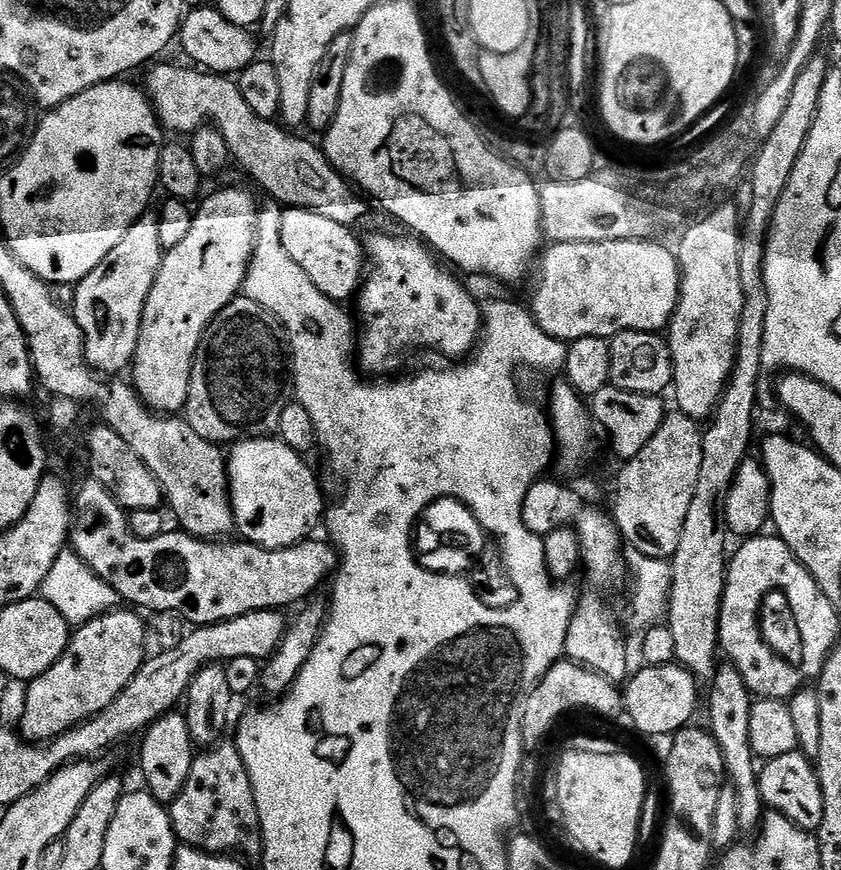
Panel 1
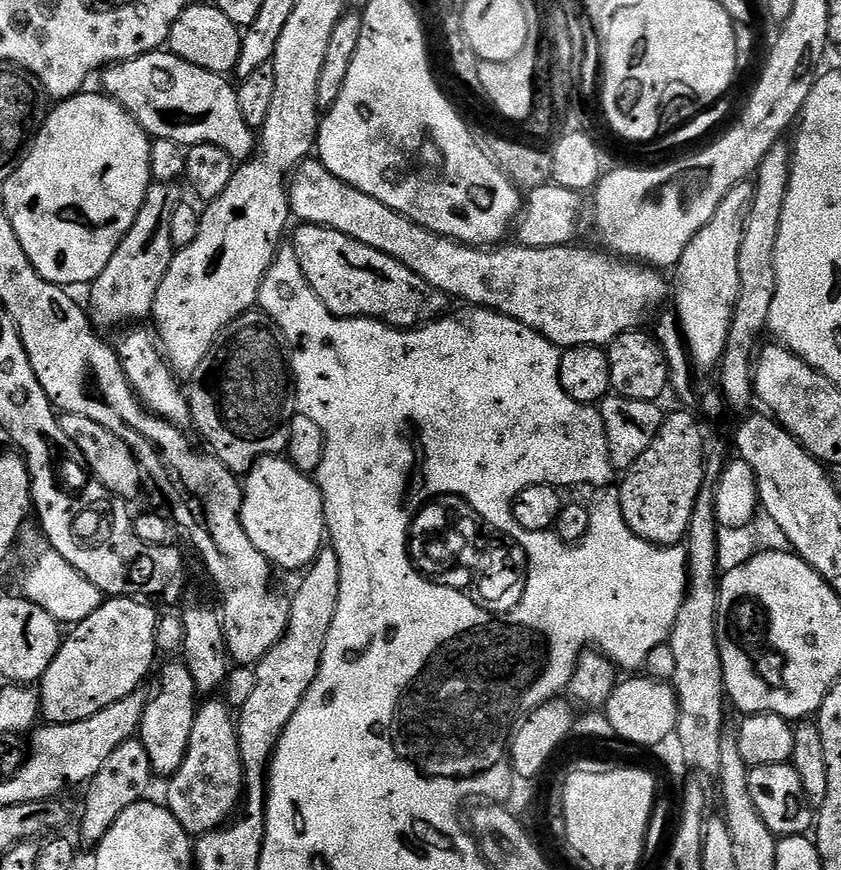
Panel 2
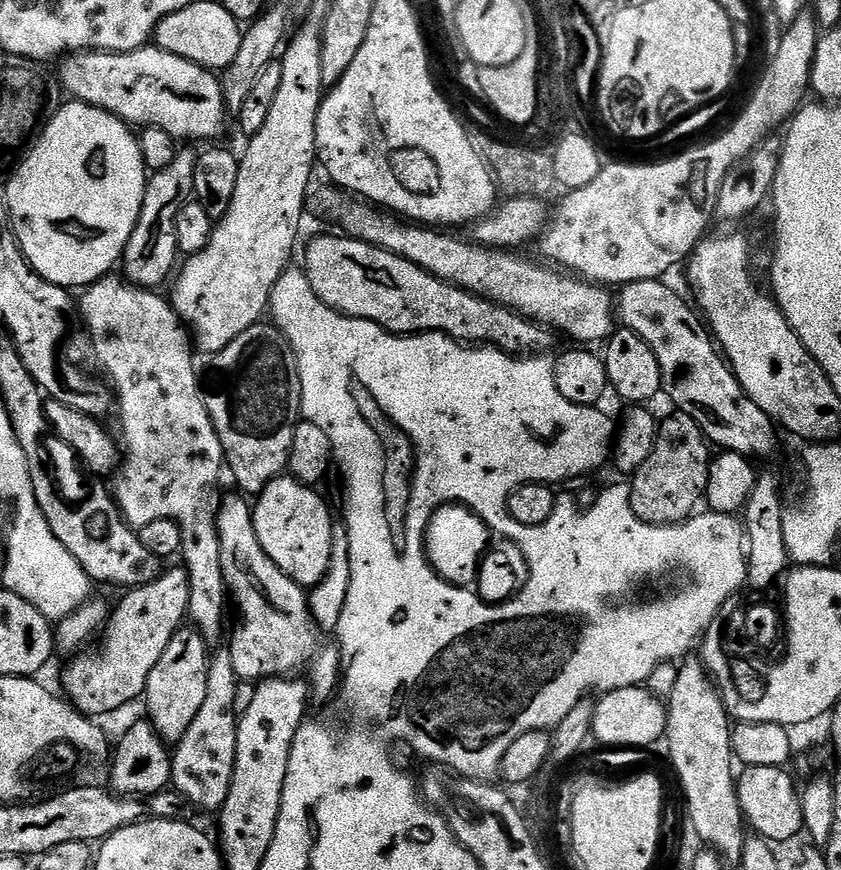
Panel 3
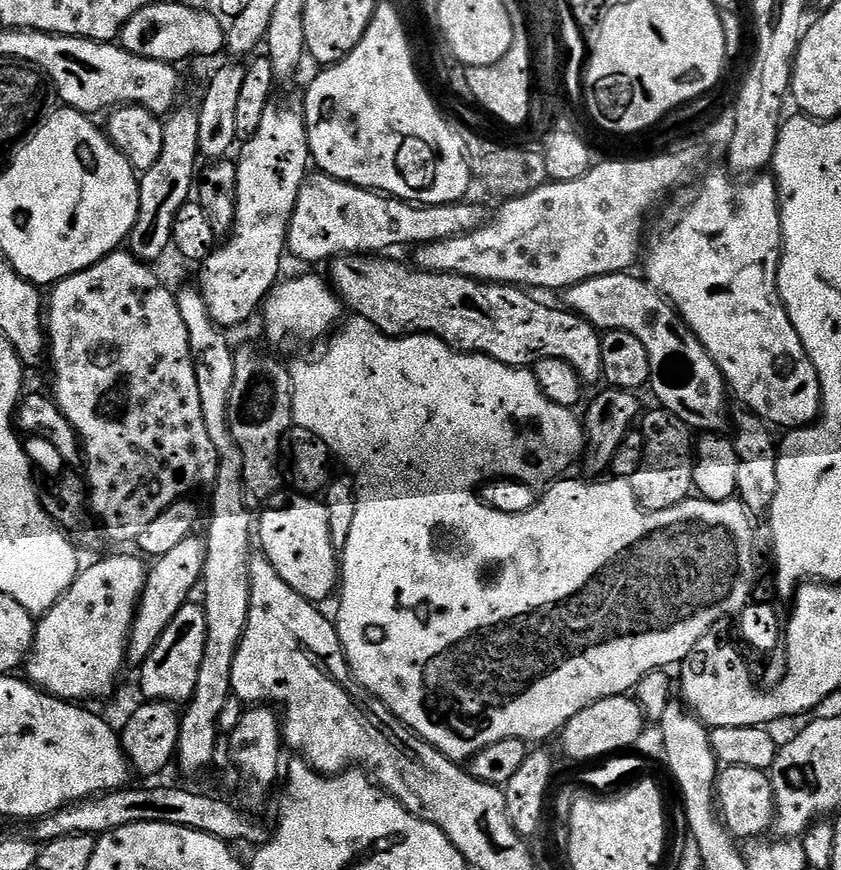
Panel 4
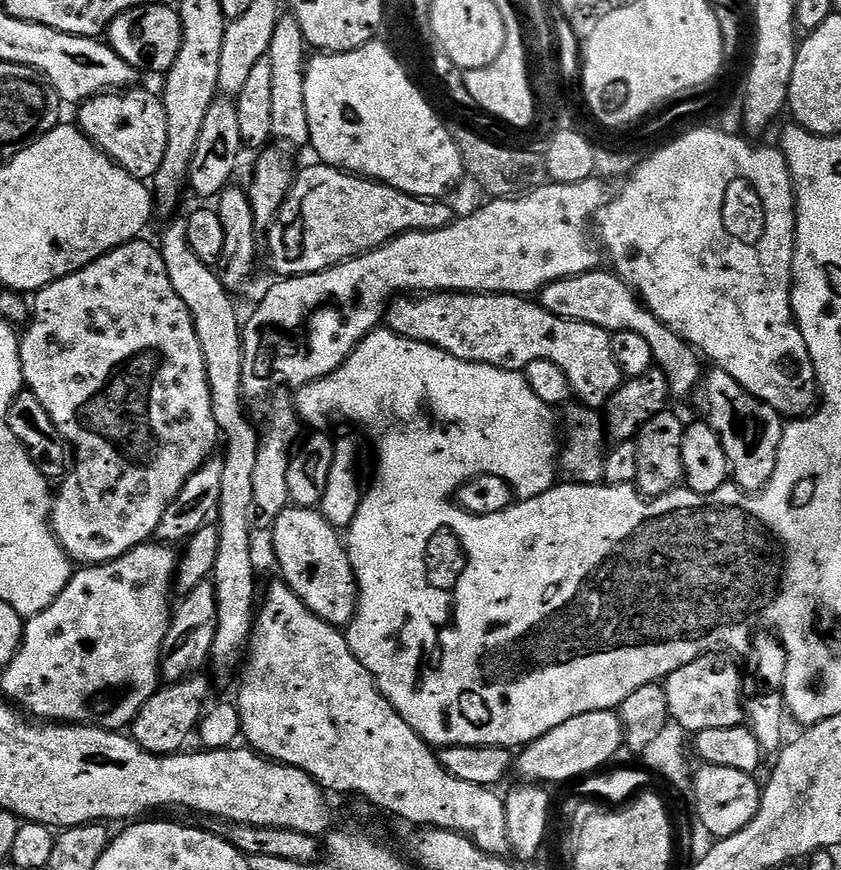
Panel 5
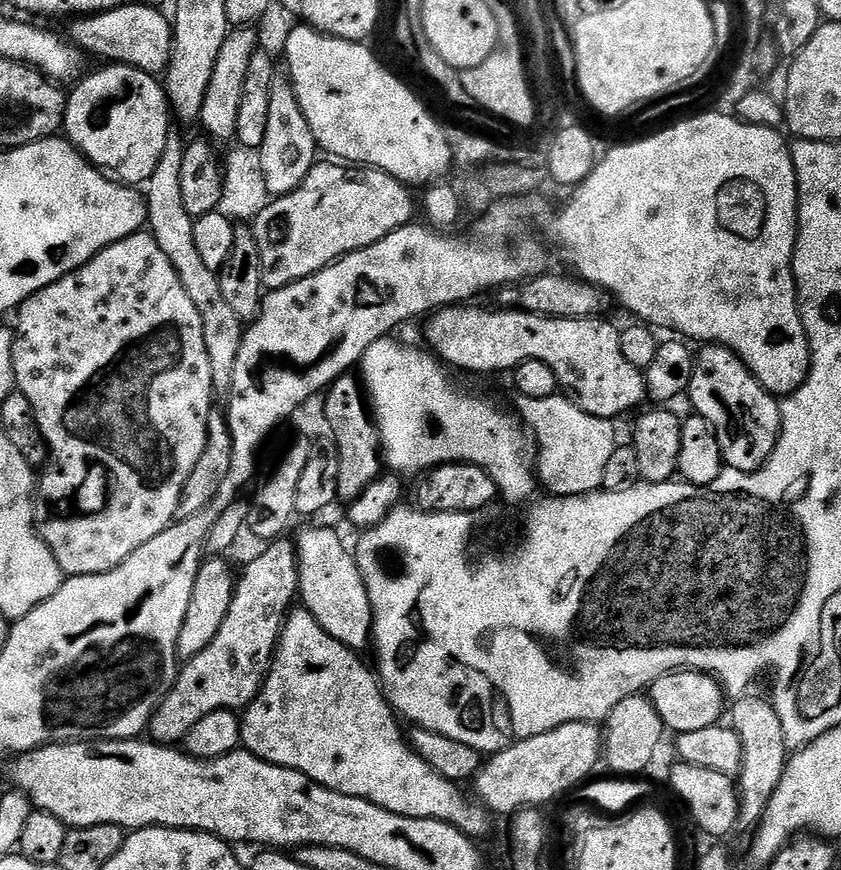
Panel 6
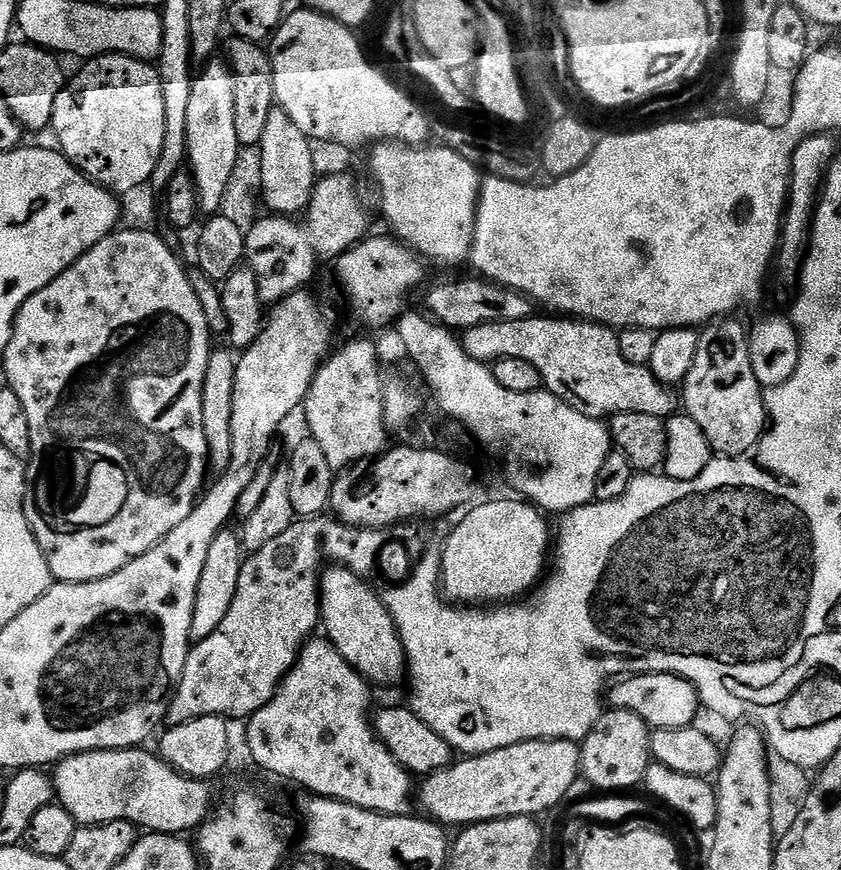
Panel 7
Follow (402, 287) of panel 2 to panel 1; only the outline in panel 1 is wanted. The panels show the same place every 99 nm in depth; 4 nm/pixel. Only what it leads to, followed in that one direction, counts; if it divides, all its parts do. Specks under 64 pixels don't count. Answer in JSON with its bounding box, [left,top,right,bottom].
[282,208,366,302]

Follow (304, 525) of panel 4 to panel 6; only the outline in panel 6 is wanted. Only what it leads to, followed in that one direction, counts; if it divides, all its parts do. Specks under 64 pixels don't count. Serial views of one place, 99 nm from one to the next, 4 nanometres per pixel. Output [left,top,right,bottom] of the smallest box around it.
[295,528,372,650]

